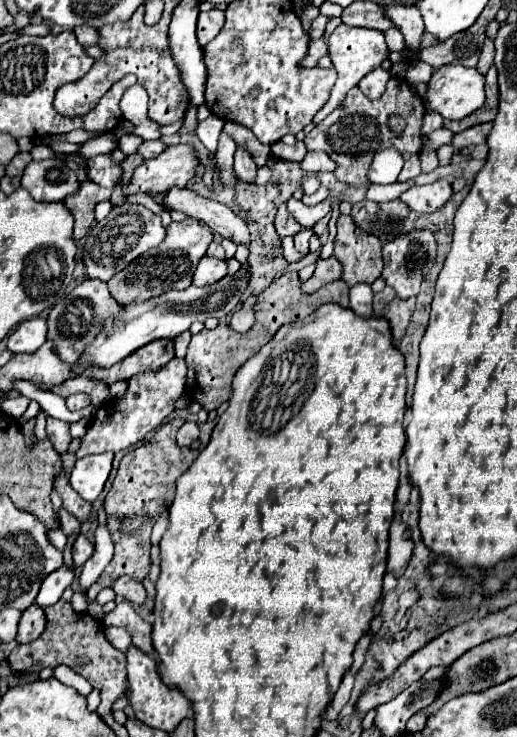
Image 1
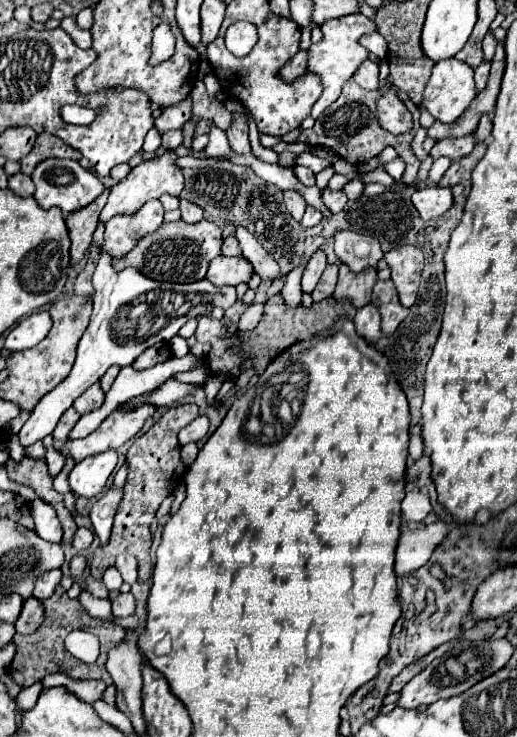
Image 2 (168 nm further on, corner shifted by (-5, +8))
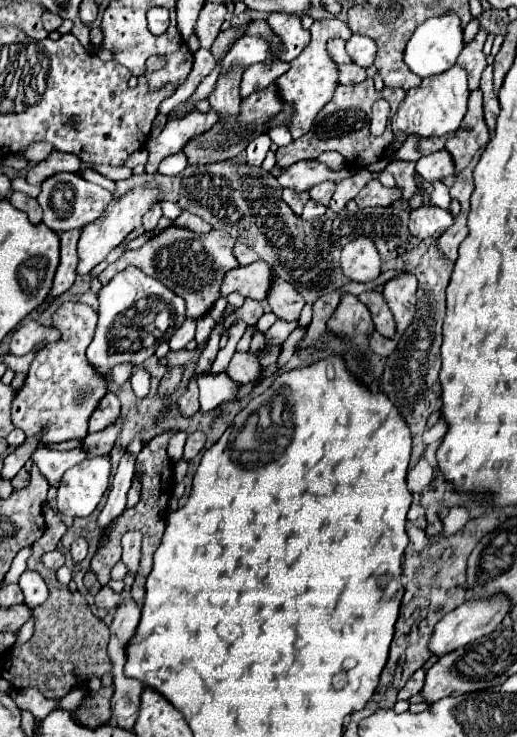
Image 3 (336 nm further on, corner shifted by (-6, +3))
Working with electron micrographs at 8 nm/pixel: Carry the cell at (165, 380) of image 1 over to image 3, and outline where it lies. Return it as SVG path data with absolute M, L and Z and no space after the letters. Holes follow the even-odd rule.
M43 445L33 453L31 461L37 463L39 471L49 479L49 485L57 485L67 469L85 461L87 457L89 457L89 453L83 447L71 449L71 451L57 451L57 449Z

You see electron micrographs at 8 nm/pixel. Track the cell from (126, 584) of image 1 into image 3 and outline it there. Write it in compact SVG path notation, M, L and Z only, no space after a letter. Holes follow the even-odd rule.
M129 531L123 535L123 557L121 557L121 561L127 565L131 575L135 575L139 569L139 557L141 557L141 533Z

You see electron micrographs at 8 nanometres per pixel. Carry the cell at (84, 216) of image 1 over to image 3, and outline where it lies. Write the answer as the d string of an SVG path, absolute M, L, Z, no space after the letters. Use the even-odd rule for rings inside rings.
M81 231L61 233L61 263L55 273L51 297L59 297L61 293L65 293L77 277L77 239L79 235Z

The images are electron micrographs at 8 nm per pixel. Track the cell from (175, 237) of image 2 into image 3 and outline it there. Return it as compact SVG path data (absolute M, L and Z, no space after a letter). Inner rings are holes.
M167 227L159 235L155 235L149 243L145 243L141 249L135 251L127 249L115 263L111 263L105 271L99 273L99 281L107 283L115 273L123 271L129 265L135 265L145 275L159 279L165 287L181 295L187 301L187 317L197 319L205 315L211 309L211 305L217 301L223 275L239 265L231 251L233 245L235 239L223 231L209 231L205 235L195 235L189 229Z

